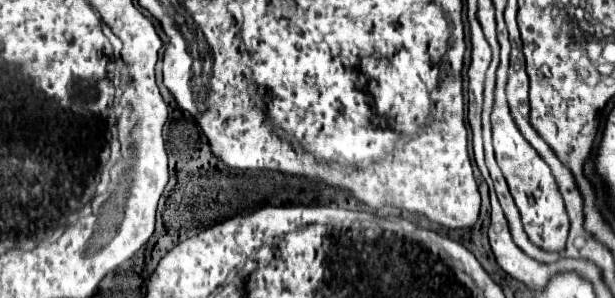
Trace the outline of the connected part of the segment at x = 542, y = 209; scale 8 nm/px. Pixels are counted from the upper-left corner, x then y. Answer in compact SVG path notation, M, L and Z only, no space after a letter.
M509 57L501 61L497 69L497 87L495 87L495 107L491 113L491 125L493 125L493 147L495 147L495 159L507 179L509 191L515 199L515 205L521 213L525 233L529 239L547 251L561 251L565 247L565 239L569 233L569 217L563 203L563 197L559 193L559 187L555 183L555 177L549 169L549 165L539 157L539 153L525 141L521 131L517 129L505 95L507 85L507 71L509 71Z

